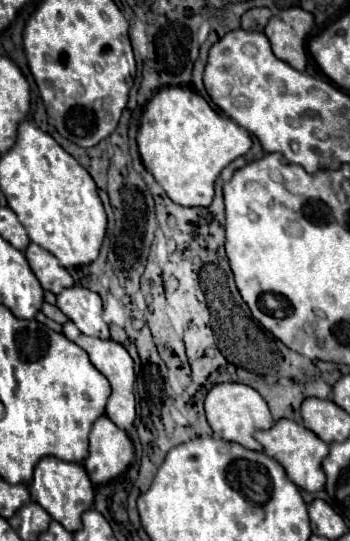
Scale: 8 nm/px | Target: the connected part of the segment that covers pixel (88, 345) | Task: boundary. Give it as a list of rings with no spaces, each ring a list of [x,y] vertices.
[[[67,320],[63,324],[63,334],[71,342],[81,346],[89,354],[91,364],[109,380],[113,392],[111,392],[109,402],[107,402],[107,416],[121,430],[129,430],[133,426],[133,420],[135,420],[135,370],[133,370],[133,358],[129,356],[129,352],[113,340],[99,340],[93,336],[83,336],[83,332],[79,332],[79,328],[71,320]]]

